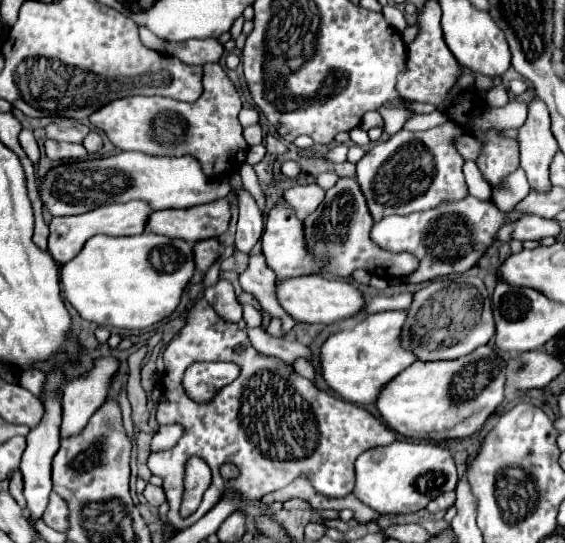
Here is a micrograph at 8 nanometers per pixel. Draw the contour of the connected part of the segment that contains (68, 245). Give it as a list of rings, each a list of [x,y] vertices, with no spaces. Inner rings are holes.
[[[131,200],[131,202],[121,202],[121,204],[107,204],[103,208],[95,208],[87,214],[79,214],[79,216],[67,216],[67,218],[53,218],[49,224],[49,252],[55,258],[57,264],[65,264],[69,262],[69,258],[73,258],[83,244],[97,234],[105,234],[105,236],[135,236],[135,234],[143,234],[145,232],[145,220],[151,214],[151,208],[141,202],[141,200]]]

